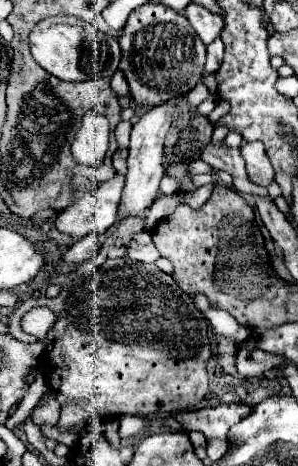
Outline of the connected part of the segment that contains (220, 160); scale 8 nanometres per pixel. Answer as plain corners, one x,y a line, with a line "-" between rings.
209,142
203,150
201,150
201,160
211,164
215,170
225,170
227,174
233,176
233,186
237,192
243,192
243,194
259,194
259,196
269,196
265,188
253,184
249,178
247,178
247,172
245,172
245,162
239,154
239,150
233,150
231,146
225,146
225,142

